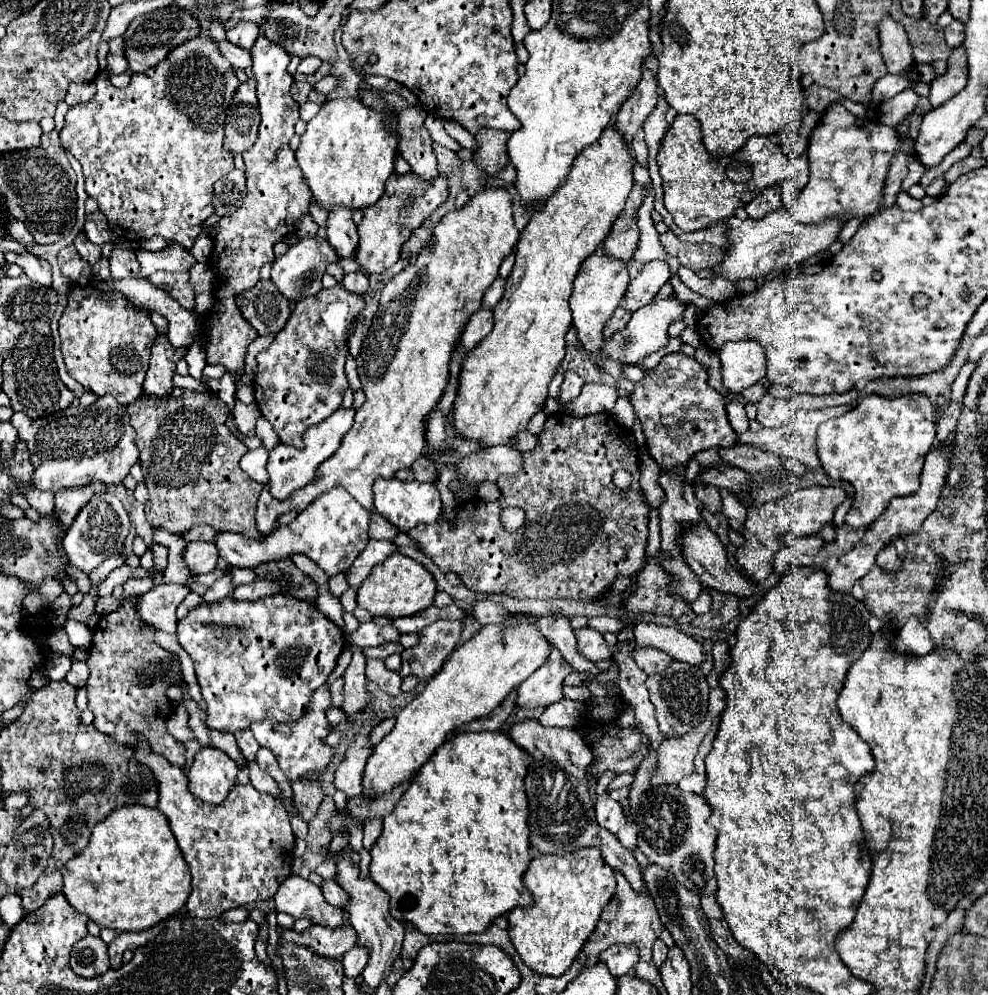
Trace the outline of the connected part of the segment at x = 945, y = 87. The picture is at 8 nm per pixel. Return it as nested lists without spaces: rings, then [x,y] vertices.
[[[957,47],[953,49],[951,57],[947,59],[947,71],[939,77],[933,79],[931,83],[931,105],[937,107],[945,103],[949,97],[959,93],[965,87],[965,77],[967,77],[967,65],[965,65],[965,49]]]

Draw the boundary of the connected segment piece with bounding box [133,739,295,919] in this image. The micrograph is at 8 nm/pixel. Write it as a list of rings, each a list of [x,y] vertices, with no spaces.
[[[137,741],[133,757],[153,771],[159,787],[157,809],[169,819],[171,831],[189,863],[193,881],[187,913],[191,917],[211,919],[223,911],[271,899],[277,887],[291,875],[295,845],[291,817],[279,801],[281,795],[273,777],[261,771],[255,761],[245,761],[251,783],[235,785],[221,805],[209,805],[189,791],[185,771],[155,753],[147,741]]]

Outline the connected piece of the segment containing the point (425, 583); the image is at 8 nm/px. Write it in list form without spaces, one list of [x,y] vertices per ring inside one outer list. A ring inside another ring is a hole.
[[[395,551],[385,563],[373,567],[369,577],[361,583],[361,587],[357,589],[357,607],[369,611],[373,617],[377,615],[381,617],[387,615],[391,619],[405,617],[429,607],[433,603],[435,591],[437,589],[435,589],[433,575],[421,563]]]

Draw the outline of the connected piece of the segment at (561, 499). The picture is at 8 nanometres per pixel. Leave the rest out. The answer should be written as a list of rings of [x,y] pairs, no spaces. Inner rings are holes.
[[[559,411],[559,413],[553,413],[547,417],[545,425],[543,425],[543,431],[537,435],[537,445],[535,449],[531,451],[525,451],[521,453],[521,459],[523,459],[523,465],[521,465],[521,471],[515,473],[515,475],[505,475],[505,477],[499,477],[497,479],[497,485],[501,489],[501,497],[493,503],[485,503],[485,521],[479,521],[477,519],[477,503],[463,503],[459,507],[459,513],[457,513],[457,521],[455,521],[455,527],[451,523],[447,523],[443,517],[439,517],[439,521],[435,521],[433,525],[417,525],[417,529],[411,529],[409,531],[409,537],[413,537],[415,541],[419,541],[423,553],[427,557],[431,557],[435,561],[435,565],[443,571],[443,573],[457,573],[463,581],[465,587],[473,589],[473,591],[481,591],[481,593],[505,593],[509,597],[517,597],[517,599],[575,599],[575,601],[593,601],[593,599],[599,599],[601,595],[605,595],[611,585],[615,583],[615,579],[619,575],[625,575],[625,577],[633,577],[637,575],[643,567],[645,567],[645,547],[647,547],[647,523],[649,523],[649,505],[643,497],[643,491],[639,487],[639,463],[637,463],[637,443],[635,443],[635,437],[629,429],[621,427],[611,413],[599,413],[599,415],[587,415],[587,417],[573,417],[571,413],[565,413],[565,411]],[[617,469],[625,469],[631,473],[633,481],[627,489],[619,489],[613,485],[613,473]],[[503,507],[521,507],[527,517],[525,517],[525,525],[517,531],[517,533],[505,533],[503,527],[499,525],[499,511]]]

